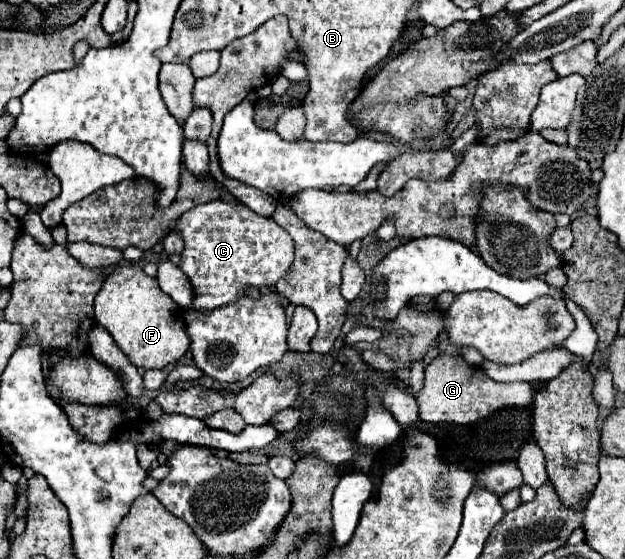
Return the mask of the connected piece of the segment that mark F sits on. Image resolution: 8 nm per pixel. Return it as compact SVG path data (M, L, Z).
M119 265L111 271L95 297L95 319L109 331L129 361L143 369L165 369L175 365L189 349L183 309L177 307L177 303L159 289L155 277L145 275L141 267Z

